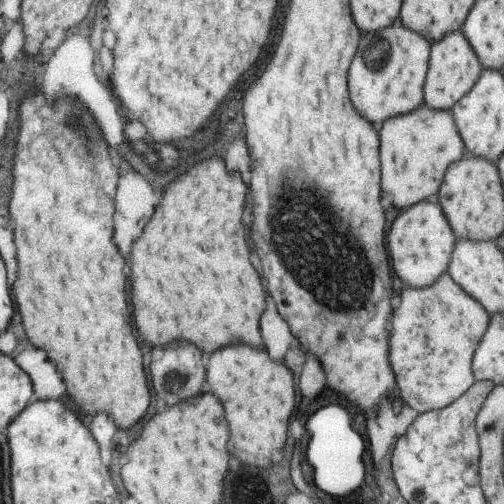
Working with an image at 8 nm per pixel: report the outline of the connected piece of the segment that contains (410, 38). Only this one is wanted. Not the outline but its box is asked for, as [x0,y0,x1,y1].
[350,18,431,124]

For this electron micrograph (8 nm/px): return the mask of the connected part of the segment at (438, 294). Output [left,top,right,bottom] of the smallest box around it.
[390,272,492,413]

